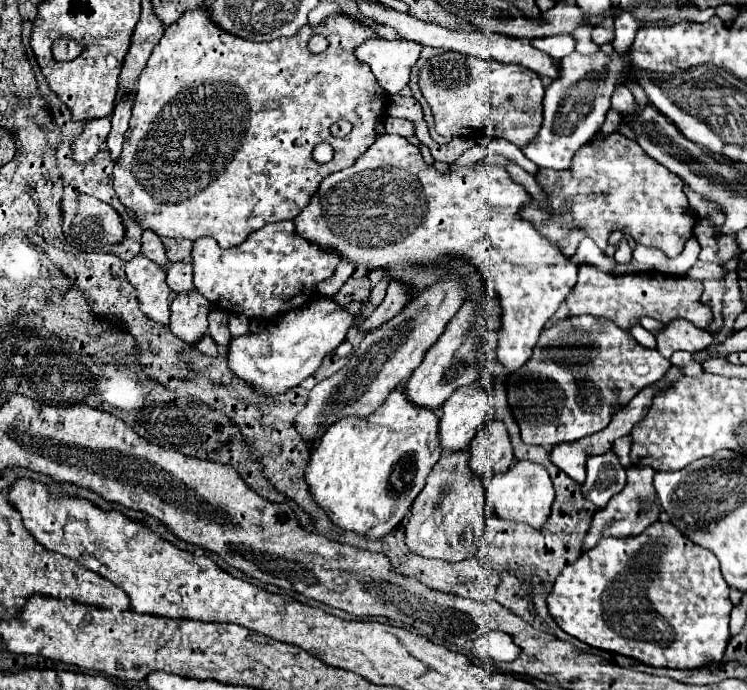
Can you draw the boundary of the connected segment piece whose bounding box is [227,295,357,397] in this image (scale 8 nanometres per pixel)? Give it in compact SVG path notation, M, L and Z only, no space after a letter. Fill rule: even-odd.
M323 295L299 309L291 309L285 315L279 315L263 333L231 337L227 353L229 367L239 379L251 383L261 395L273 397L313 375L313 371L317 371L321 365L321 359L337 349L337 345L345 341L347 331L355 325L357 315L349 313L331 297Z

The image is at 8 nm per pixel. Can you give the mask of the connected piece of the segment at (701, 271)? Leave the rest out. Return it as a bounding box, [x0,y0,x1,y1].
[687,263,727,281]

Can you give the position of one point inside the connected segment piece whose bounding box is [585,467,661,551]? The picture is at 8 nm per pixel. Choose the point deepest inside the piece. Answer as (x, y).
(621, 516)

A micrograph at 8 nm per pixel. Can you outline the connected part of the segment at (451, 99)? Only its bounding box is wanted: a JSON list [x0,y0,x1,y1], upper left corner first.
[419,51,543,147]

